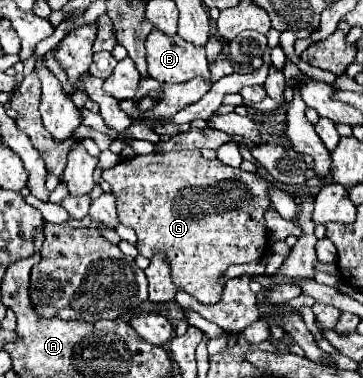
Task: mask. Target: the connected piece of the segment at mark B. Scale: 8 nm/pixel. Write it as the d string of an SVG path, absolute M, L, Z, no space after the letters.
M156 29L146 39L146 61L150 77L164 83L210 77L208 59L202 47L194 47L178 35L168 37Z

